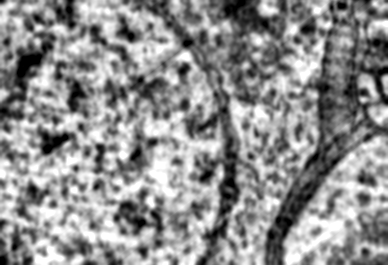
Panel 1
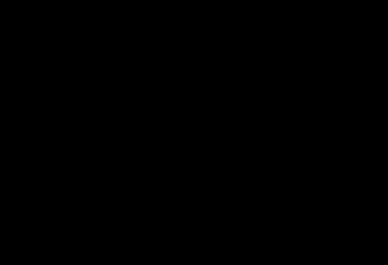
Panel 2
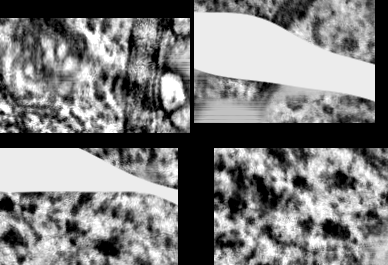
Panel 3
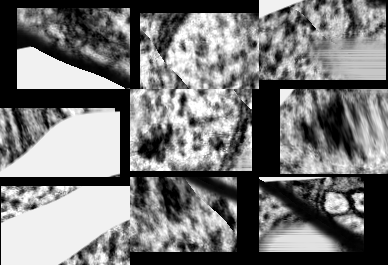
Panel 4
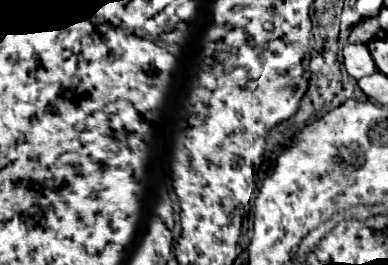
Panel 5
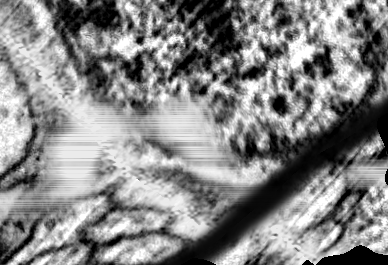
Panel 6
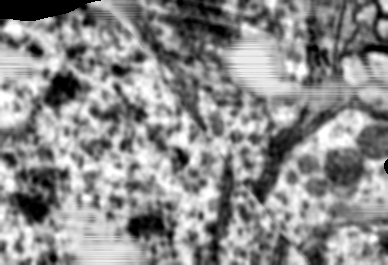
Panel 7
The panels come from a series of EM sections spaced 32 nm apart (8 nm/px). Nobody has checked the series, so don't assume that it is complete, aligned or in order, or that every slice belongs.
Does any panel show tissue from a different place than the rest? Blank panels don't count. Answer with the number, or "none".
6

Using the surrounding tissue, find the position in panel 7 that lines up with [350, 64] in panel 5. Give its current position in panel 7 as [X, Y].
[347, 74]

